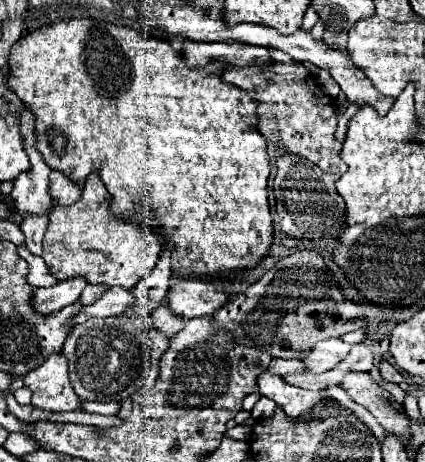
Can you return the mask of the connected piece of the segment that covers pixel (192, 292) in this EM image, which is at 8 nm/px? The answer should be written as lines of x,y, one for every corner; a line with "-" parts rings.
181,279
173,283
167,291
167,305
175,315
181,315
181,319
195,319
203,315
211,315
217,311
217,307
223,307
227,301
227,293
217,291
219,281
213,279

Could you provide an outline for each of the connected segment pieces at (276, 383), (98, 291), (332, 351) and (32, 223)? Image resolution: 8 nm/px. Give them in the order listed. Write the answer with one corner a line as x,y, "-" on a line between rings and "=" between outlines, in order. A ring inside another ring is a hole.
265,371
257,377
257,385
259,385
261,395
275,401
277,407
281,407
285,411
285,415
289,415
293,419
309,413
321,401
331,403
331,397
325,391
297,389
297,387
285,383
281,377
271,375
269,371
=
87,285
87,287
83,289
83,293
79,295
79,303
81,303
81,305
91,305
91,303
95,303
105,291
107,291
107,289
105,289
103,285
=
331,337
331,339
323,339
319,341
307,359
303,359
303,365
307,371
311,373
323,373
323,371
329,371
333,369
341,359
347,357
351,345
337,339
337,337
=
29,215
19,225
21,233
25,235
25,247
33,255
41,255
41,241
47,223
49,223
49,215

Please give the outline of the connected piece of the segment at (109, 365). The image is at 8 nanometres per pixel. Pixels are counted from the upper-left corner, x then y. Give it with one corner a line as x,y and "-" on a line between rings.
105,317
105,319
89,319
81,325
75,325
75,329
67,335
63,343
63,355
69,361
69,375
71,385
75,387
75,393
83,401
121,401
125,397
131,397
135,391
141,389
143,373
145,369
157,361
163,351
169,347
169,339
163,339
161,333
147,329
149,317
135,317
135,319
123,319
123,317

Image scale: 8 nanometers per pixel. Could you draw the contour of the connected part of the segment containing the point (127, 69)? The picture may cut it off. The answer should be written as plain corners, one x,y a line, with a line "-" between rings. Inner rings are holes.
71,19
71,21
61,21
49,27
43,27
31,33
29,37
17,41
17,47
11,49
11,55
9,55
9,75
5,75
5,83
33,111
37,151
41,153
43,161
51,169
61,171
73,183
79,183
79,187
85,185
85,179
89,173
97,171
113,199
111,213
115,217
131,219
142,227
159,228
161,235
167,241
165,245
175,251
173,265
171,265
173,275
221,277
221,275
229,275
235,271
257,267
261,259
269,253
271,243
273,243
273,217
271,217
269,203
267,203
267,179
271,171
271,161
267,155
267,141
255,129
257,103
249,97
247,91
233,87
229,83
223,83
221,81
223,71
225,71
225,65
219,61
213,61
207,67
189,69
185,65
183,55
179,51
173,51
169,41
141,35
137,29
117,27
113,23
99,23
93,19

